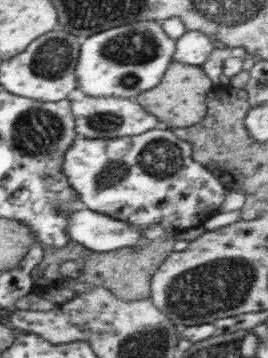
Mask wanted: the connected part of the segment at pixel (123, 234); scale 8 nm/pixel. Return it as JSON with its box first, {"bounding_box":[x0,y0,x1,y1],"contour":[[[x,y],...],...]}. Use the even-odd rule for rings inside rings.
{"bounding_box":[67,209,141,252],"contour":[[[89,209],[73,212],[69,216],[67,233],[70,242],[97,252],[133,247],[141,238],[139,227]]]}

